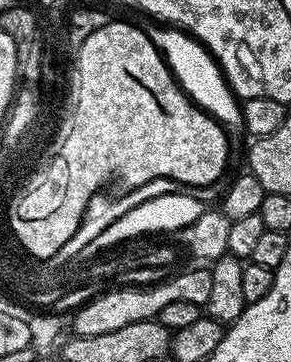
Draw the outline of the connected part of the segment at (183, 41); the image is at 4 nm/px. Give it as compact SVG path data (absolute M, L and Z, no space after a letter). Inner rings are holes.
M160 27L151 30L150 36L157 49L164 54L169 69L172 70L180 88L204 110L216 118L229 134L244 133L244 120L240 114L240 105L234 96L221 68L216 64L211 53L193 39L187 32L176 27Z

